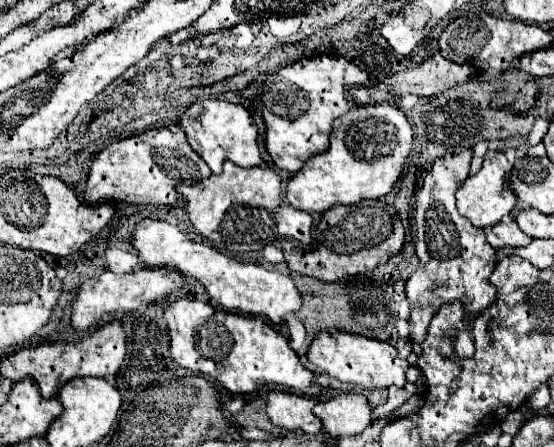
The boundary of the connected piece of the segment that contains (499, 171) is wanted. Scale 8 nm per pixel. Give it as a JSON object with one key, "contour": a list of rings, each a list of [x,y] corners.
{"contour":[[[489,149],[485,155],[485,161],[479,169],[479,173],[469,175],[457,189],[457,209],[463,217],[467,217],[475,227],[479,229],[487,229],[493,227],[497,223],[503,221],[503,217],[507,217],[511,213],[511,209],[515,207],[515,197],[513,193],[509,193],[509,167],[513,167],[507,157],[501,151]]]}

